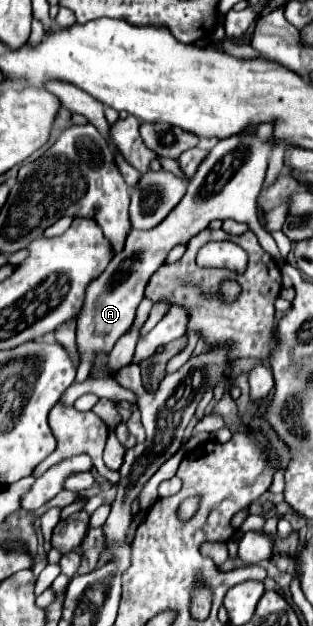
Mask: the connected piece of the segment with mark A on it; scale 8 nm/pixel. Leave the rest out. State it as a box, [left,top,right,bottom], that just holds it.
[77,125,279,383]

